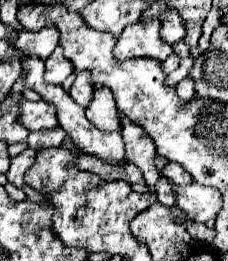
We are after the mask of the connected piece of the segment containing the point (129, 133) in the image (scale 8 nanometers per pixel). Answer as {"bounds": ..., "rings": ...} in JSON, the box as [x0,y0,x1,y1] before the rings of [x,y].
{"bounds":[123,119,159,187],"rings":[[[123,119],[123,141],[125,141],[125,151],[127,151],[127,161],[137,165],[149,187],[155,187],[157,179],[159,179],[159,171],[155,169],[155,145],[151,143],[151,137],[145,135],[143,129],[139,129],[139,125],[135,123],[127,123],[127,119]]]}

